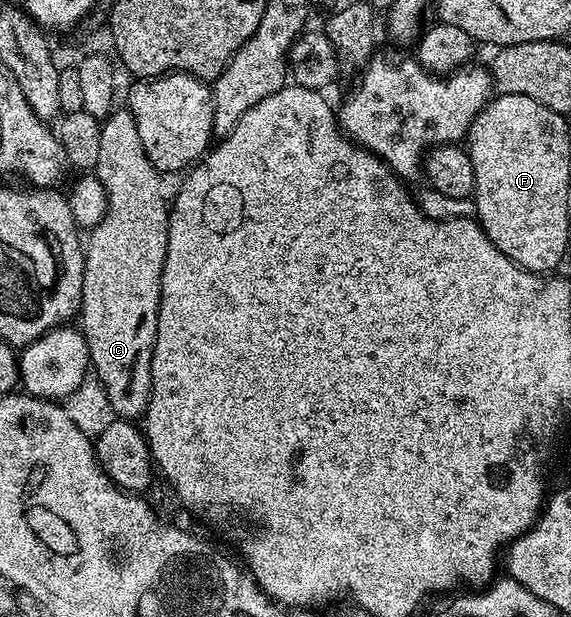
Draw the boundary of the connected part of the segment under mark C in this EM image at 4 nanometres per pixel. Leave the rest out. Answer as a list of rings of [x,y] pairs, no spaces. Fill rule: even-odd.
[[[113,110],[103,117],[98,138],[98,162],[95,178],[105,190],[108,208],[100,223],[87,233],[84,250],[84,277],[78,309],[78,327],[84,333],[91,371],[100,379],[99,387],[109,399],[115,415],[121,419],[139,419],[148,407],[152,393],[152,351],[158,330],[162,270],[166,262],[169,201],[160,189],[161,173],[146,158],[134,114]]]

